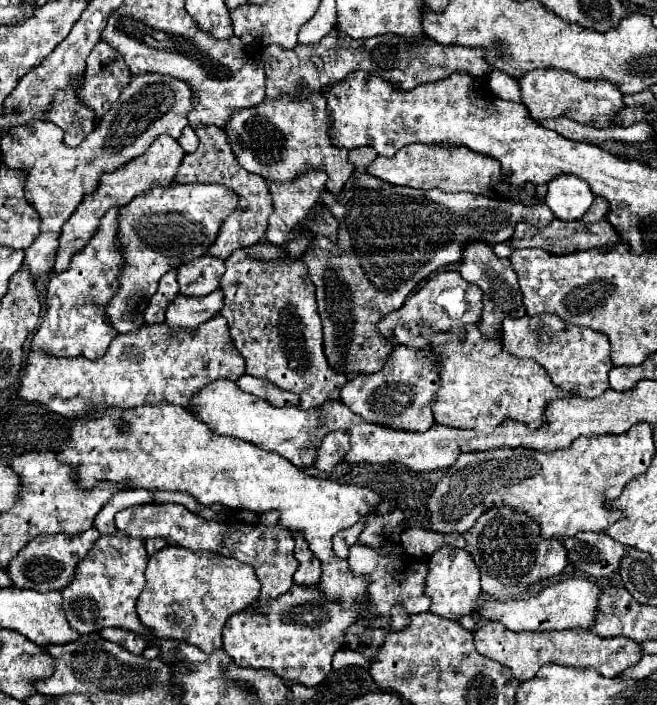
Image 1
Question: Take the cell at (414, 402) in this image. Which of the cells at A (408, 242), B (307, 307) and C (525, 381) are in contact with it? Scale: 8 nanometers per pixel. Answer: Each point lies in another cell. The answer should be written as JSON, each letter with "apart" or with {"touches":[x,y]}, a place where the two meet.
{"A":{"touches":[381,367]},"B":{"touches":[342,388]},"C":{"touches":[438,369]}}

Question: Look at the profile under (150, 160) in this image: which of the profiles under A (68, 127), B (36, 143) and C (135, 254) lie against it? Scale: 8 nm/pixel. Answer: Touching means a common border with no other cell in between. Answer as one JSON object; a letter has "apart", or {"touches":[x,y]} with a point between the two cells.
{"A":"apart","B":{"touches":[98,186]},"C":{"touches":[149,191]}}

